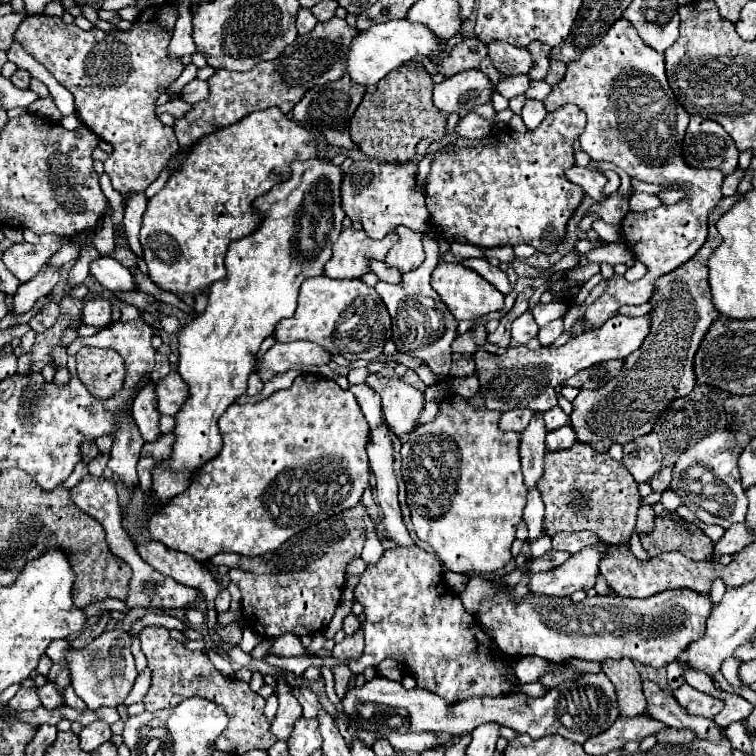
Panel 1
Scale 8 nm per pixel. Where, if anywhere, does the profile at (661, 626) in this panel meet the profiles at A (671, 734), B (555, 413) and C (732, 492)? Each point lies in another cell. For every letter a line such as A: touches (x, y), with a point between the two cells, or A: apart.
A: apart
B: apart
C: apart

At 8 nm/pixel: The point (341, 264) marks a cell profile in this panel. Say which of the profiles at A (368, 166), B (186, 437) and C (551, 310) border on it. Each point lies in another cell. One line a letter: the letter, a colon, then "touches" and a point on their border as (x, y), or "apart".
A: touches (376, 238)
B: touches (332, 251)
C: apart

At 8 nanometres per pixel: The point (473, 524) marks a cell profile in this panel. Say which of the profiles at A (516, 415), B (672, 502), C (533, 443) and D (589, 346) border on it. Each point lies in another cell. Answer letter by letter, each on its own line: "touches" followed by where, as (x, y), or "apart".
A: touches (504, 430)
B: apart
C: touches (520, 461)
D: touches (488, 408)

